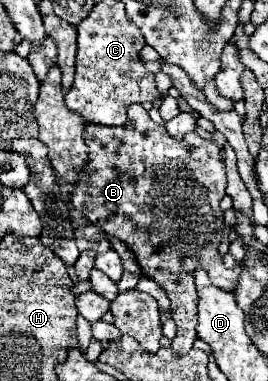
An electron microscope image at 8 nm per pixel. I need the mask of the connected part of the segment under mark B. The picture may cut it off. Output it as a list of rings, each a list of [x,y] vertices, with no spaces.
[[[142,105],[128,107],[128,121],[122,127],[104,127],[96,123],[86,123],[84,141],[88,145],[88,163],[84,173],[78,175],[78,183],[70,191],[70,201],[76,211],[80,211],[90,223],[102,227],[108,237],[116,237],[130,247],[142,273],[154,279],[170,299],[172,319],[176,321],[176,337],[172,339],[172,351],[186,355],[196,341],[196,287],[194,271],[206,269],[212,285],[234,291],[238,287],[238,277],[242,263],[234,269],[226,269],[218,253],[222,239],[224,217],[220,211],[220,199],[226,195],[226,173],[222,147],[212,139],[204,139],[198,133],[188,133],[182,141],[168,135],[166,127],[156,125]]]

